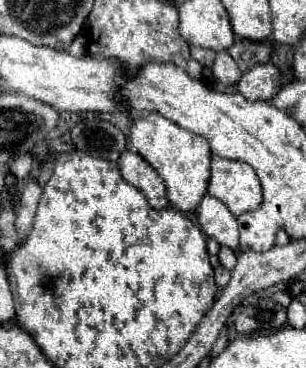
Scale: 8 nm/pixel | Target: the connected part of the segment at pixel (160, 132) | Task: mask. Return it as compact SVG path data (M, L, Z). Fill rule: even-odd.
M150 112L134 120L128 142L130 142L130 150L138 152L144 160L148 160L152 168L162 176L170 204L180 212L194 212L206 194L208 178L210 178L212 152L206 138L176 126L174 122L166 120L156 112Z

